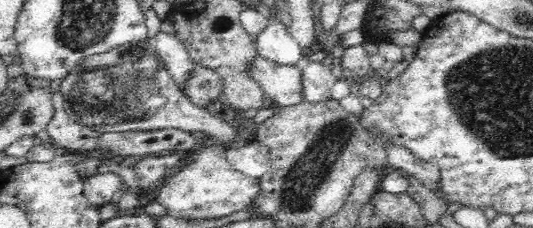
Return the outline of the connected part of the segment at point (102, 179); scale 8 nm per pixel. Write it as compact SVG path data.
M116 173L90 175L82 178L82 191L86 199L94 206L100 207L112 201L118 189L125 188L122 178Z

